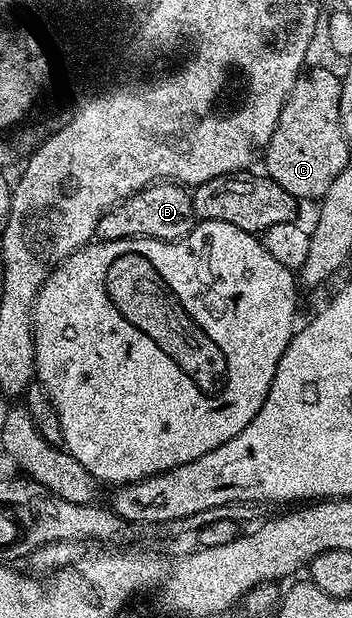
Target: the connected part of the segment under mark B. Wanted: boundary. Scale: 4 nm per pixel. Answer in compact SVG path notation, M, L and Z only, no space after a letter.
M158 181L136 191L124 203L105 214L97 226L96 238L101 241L130 237L176 241L184 239L194 226L192 194L180 183Z

